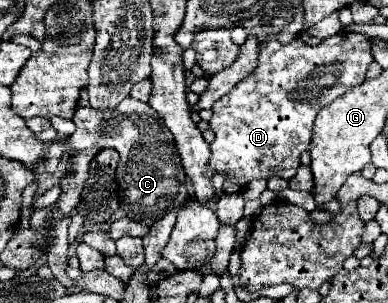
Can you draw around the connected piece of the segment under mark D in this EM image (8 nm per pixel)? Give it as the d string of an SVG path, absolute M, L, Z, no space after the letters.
M347 32L339 36L325 38L317 46L309 46L303 40L295 38L293 42L281 46L279 42L261 42L259 46L259 64L257 68L243 78L231 92L219 98L213 104L211 130L215 132L215 142L211 144L211 166L225 174L223 192L235 194L241 192L251 180L269 180L273 176L291 180L301 166L301 154L311 144L311 126L317 112L331 104L335 98L343 96L347 90L361 86L365 82L365 72L371 66L371 40L365 34Z

